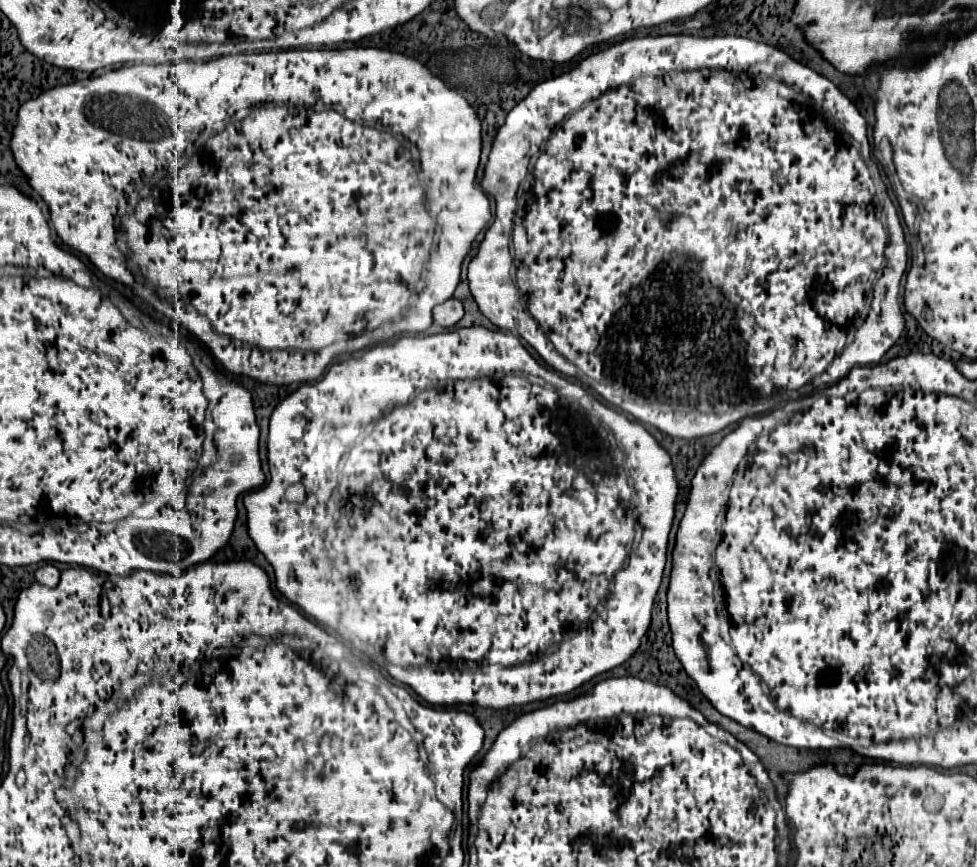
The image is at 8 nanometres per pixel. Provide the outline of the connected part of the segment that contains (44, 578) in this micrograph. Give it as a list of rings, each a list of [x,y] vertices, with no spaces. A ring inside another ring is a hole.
[[[43,564],[35,572],[35,580],[45,584],[45,586],[57,586],[57,582],[59,582],[59,568],[53,566],[53,564]]]

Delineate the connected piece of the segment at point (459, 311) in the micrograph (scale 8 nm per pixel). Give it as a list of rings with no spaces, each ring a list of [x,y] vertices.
[[[449,298],[447,302],[435,306],[433,310],[433,320],[445,328],[455,326],[461,318],[463,318],[463,304],[457,298]]]

